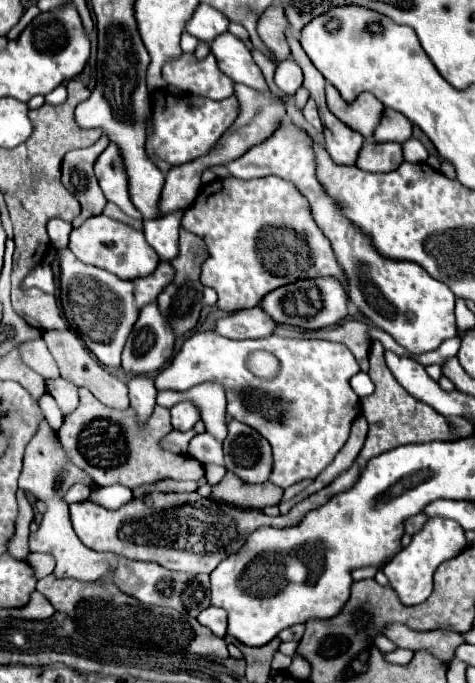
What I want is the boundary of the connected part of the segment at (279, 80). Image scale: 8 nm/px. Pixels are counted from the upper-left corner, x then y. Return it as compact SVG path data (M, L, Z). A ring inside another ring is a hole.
M293 58L283 60L277 66L277 72L275 72L275 84L277 84L277 88L281 92L293 96L297 92L297 88L303 84L303 70L301 70L301 66Z

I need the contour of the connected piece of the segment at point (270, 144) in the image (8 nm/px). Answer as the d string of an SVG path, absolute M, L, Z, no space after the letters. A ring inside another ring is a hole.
M281 122L269 138L265 138L261 144L251 146L249 152L229 162L227 168L235 178L241 180L253 180L275 174L295 184L295 188L307 198L309 210L317 226L333 244L335 258L341 264L347 278L351 302L359 308L363 316L367 316L383 332L391 334L409 352L431 352L439 348L443 340L457 336L453 316L455 294L449 288L445 288L443 282L431 278L419 264L407 260L393 260L375 252L373 244L369 242L371 238L341 214L337 202L325 192L325 188L317 180L313 142L305 130L301 130L293 122Z

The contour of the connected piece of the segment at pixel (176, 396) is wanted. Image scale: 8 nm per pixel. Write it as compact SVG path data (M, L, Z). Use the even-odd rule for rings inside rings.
M159 390L159 392L157 392L157 404L159 404L159 406L171 408L173 404L177 404L177 402L181 402L181 400L189 400L189 396L183 394L183 392L173 392L173 390Z

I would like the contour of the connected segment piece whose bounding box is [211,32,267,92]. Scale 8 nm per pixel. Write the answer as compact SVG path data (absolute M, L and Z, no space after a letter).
M225 32L211 42L211 52L217 58L219 70L223 74L227 74L233 82L241 82L255 90L265 92L267 82L265 82L259 66L255 64L249 48L243 44L243 40Z

